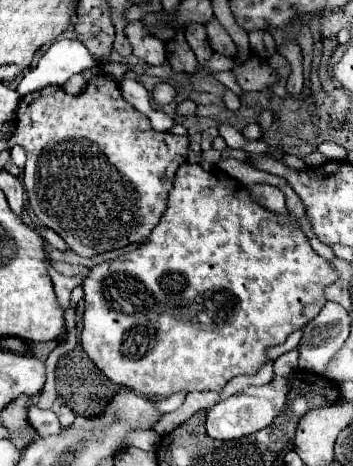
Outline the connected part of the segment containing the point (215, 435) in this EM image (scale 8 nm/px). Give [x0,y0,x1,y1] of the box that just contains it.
[206,349,298,441]

